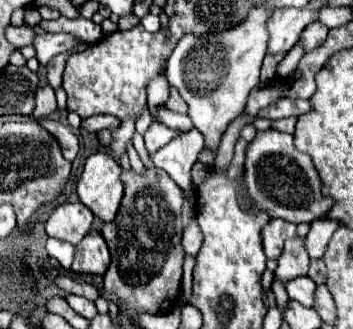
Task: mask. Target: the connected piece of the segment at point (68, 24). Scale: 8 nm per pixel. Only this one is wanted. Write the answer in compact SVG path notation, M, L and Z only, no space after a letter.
M59 17L55 21L41 21L39 27L43 27L45 31L49 33L71 33L75 37L81 37L85 39L87 43L97 43L103 33L101 33L101 27L95 25L93 21L89 19L83 19L83 17L77 17L77 19L67 19L67 17Z

